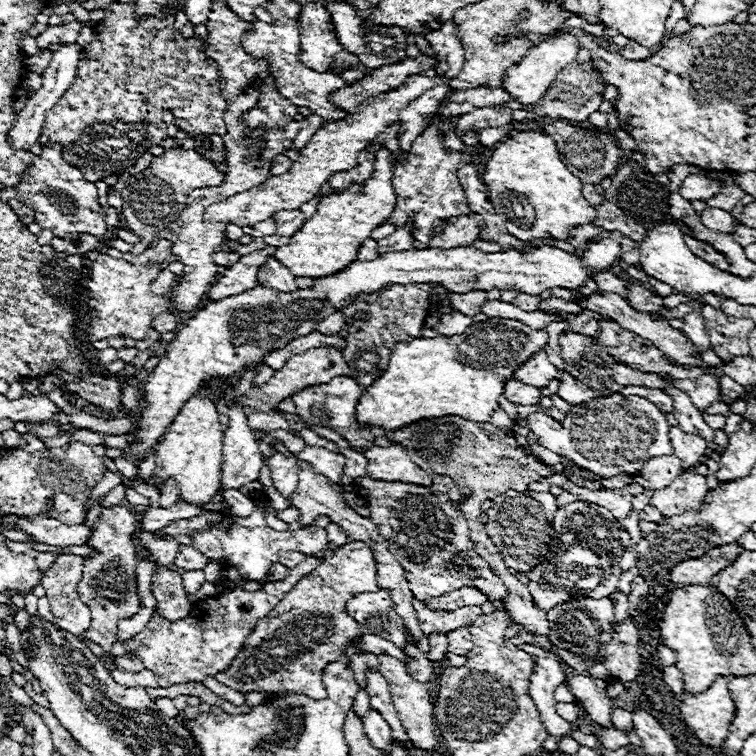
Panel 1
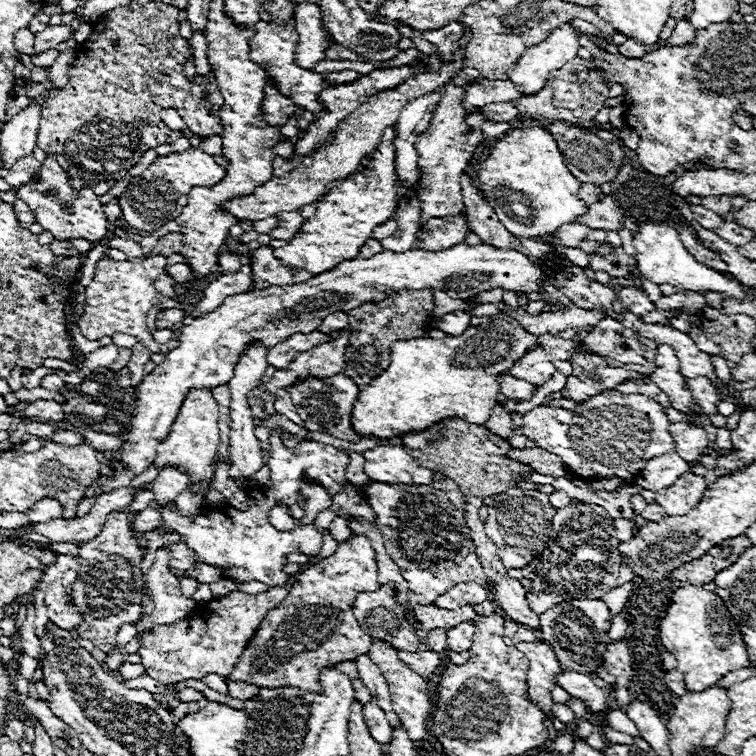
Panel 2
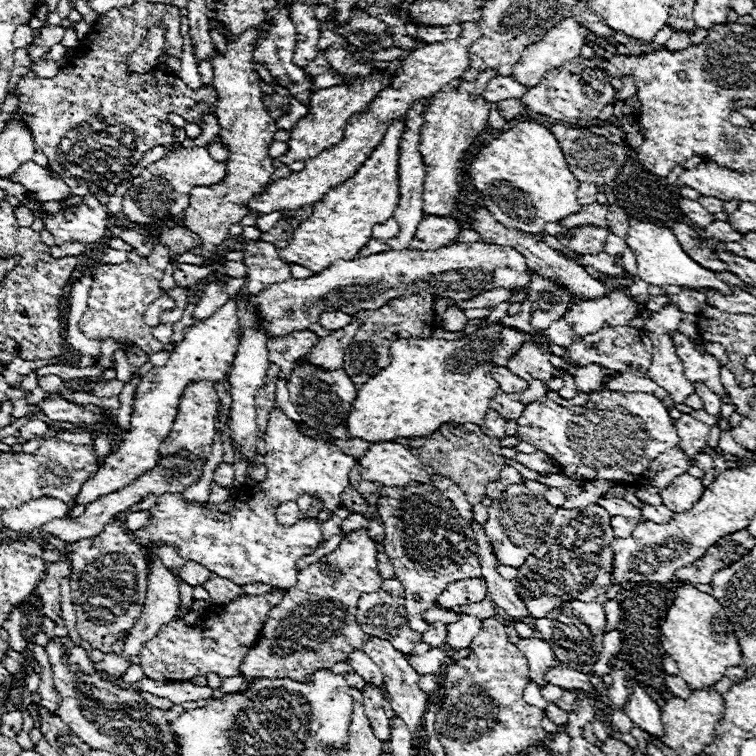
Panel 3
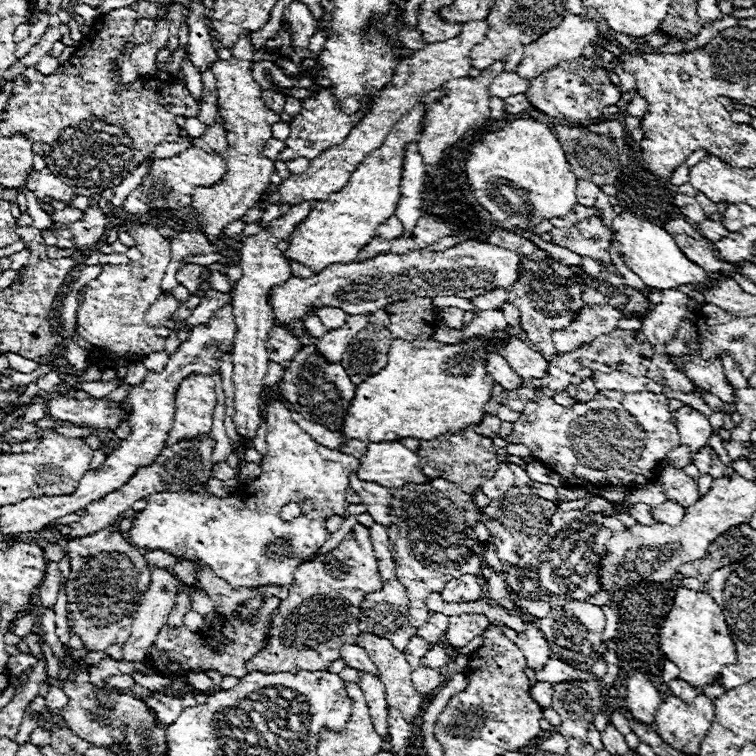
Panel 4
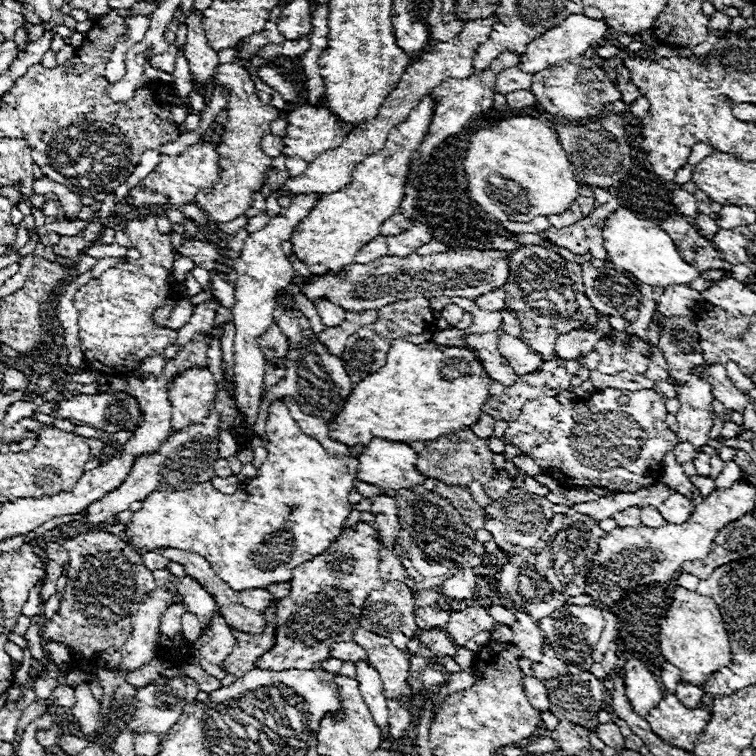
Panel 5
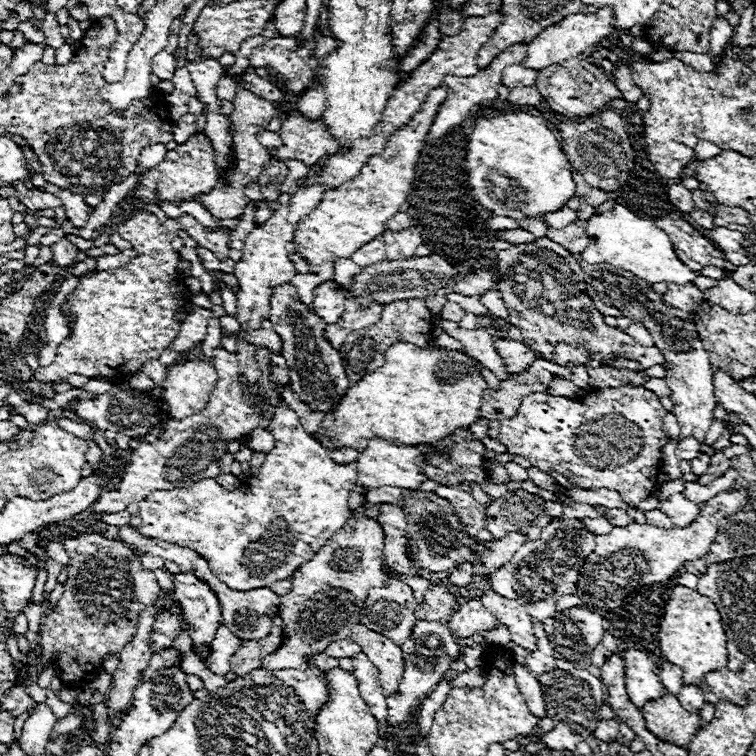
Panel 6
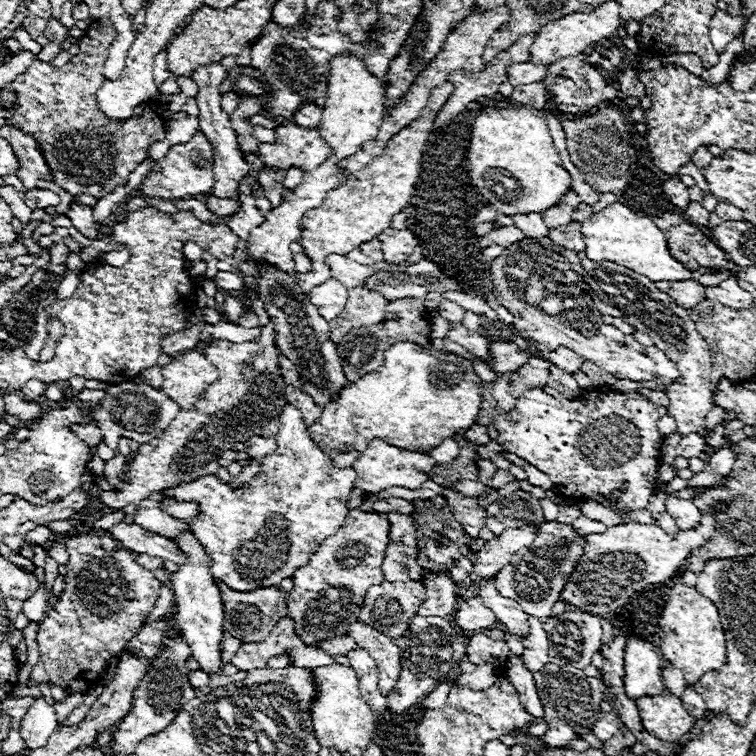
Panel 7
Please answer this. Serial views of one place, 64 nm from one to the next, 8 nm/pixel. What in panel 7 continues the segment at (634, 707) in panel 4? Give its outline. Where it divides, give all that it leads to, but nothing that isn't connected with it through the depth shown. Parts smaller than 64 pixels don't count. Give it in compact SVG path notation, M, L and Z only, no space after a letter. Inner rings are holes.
M642 638L628 640L624 650L624 668L626 694L632 700L666 692L666 686L662 682L662 656L650 642Z

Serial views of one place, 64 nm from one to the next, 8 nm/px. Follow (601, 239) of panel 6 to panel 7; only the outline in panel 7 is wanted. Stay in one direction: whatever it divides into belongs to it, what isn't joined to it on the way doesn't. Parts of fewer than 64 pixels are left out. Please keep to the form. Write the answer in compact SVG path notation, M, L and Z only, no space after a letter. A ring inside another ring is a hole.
M620 202L604 208L598 214L592 214L582 224L582 234L586 240L586 250L584 250L586 258L592 262L610 260L610 262L622 264L654 282L660 282L660 280L674 282L674 280L692 278L692 272L688 268L684 268L678 260L674 260L674 256L670 254L664 232L660 228L656 228L650 218L644 218L644 216L632 212L628 206L624 206Z

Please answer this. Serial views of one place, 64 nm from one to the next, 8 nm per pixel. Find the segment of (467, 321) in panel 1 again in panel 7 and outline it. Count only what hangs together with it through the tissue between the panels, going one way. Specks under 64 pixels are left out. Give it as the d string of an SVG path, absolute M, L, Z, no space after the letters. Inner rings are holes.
M442 300L442 304L438 306L438 314L448 322L462 322L464 312L466 310L462 306L458 306L456 302L450 302L450 300Z

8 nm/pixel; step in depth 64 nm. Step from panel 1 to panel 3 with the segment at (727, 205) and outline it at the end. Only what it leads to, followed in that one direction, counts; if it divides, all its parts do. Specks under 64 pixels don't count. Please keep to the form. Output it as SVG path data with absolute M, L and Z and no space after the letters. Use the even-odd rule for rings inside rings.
M700 196L698 202L710 212L710 214L718 214L724 210L724 202L718 200L718 198L710 198L710 196Z

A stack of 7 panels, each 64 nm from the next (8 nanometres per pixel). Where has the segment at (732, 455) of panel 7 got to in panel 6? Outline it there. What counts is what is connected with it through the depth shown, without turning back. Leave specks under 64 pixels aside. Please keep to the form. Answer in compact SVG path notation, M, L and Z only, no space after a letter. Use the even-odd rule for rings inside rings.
M716 452L710 457L710 466L708 474L714 474L716 477L721 476L730 467L731 460L728 459L723 452Z

